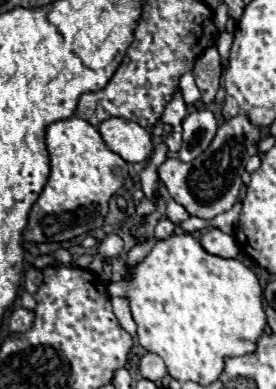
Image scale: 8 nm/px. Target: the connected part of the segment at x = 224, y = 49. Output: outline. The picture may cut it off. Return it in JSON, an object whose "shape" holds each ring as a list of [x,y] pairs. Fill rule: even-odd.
{"shape":[[[224,31],[218,37],[216,46],[221,57],[221,64],[223,69],[225,65],[228,63],[233,39],[233,35],[227,31]]]}

